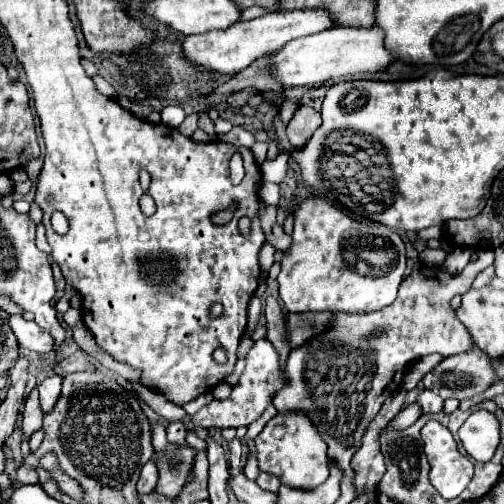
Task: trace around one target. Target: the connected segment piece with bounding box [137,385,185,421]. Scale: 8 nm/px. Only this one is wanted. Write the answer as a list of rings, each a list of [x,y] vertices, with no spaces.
[[[137,385],[137,393],[139,393],[139,399],[145,401],[145,403],[147,403],[155,413],[159,413],[161,417],[165,417],[165,419],[169,419],[169,421],[183,421],[183,415],[185,415],[183,407],[171,403],[171,401],[165,399],[163,395],[153,393],[153,391],[149,391],[147,387],[141,387],[141,385]]]

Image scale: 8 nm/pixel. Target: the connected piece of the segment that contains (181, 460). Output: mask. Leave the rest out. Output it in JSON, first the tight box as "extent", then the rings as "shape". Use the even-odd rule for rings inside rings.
{"extent":[155,441,195,499],"shape":[[[187,441],[183,443],[167,443],[165,453],[155,455],[155,465],[159,469],[159,481],[155,487],[155,493],[177,499],[187,485],[189,475],[193,473],[193,461],[195,461],[195,447],[191,447]]]}

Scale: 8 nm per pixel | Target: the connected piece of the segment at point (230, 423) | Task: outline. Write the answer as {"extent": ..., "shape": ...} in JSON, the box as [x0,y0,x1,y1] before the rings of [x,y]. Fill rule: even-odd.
{"extent":[191,339,285,427],"shape":[[[259,339],[255,341],[253,349],[247,353],[245,357],[245,369],[237,381],[237,385],[231,389],[231,395],[227,399],[213,399],[209,405],[205,405],[203,409],[199,409],[193,417],[191,423],[193,427],[241,427],[241,425],[251,425],[255,419],[261,417],[261,413],[265,411],[265,407],[273,401],[275,393],[279,389],[283,389],[285,381],[285,373],[279,369],[279,355],[273,349],[273,345],[267,339]]]}

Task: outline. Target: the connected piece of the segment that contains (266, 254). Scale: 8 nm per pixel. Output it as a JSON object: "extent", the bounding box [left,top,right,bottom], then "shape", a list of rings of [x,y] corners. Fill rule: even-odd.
{"extent":[258,242,275,278],"shape":[[[267,242],[264,243],[258,256],[260,269],[262,273],[264,273],[263,275],[261,275],[262,278],[267,277],[271,266],[274,264],[275,262],[274,254],[275,254],[275,248]]]}

